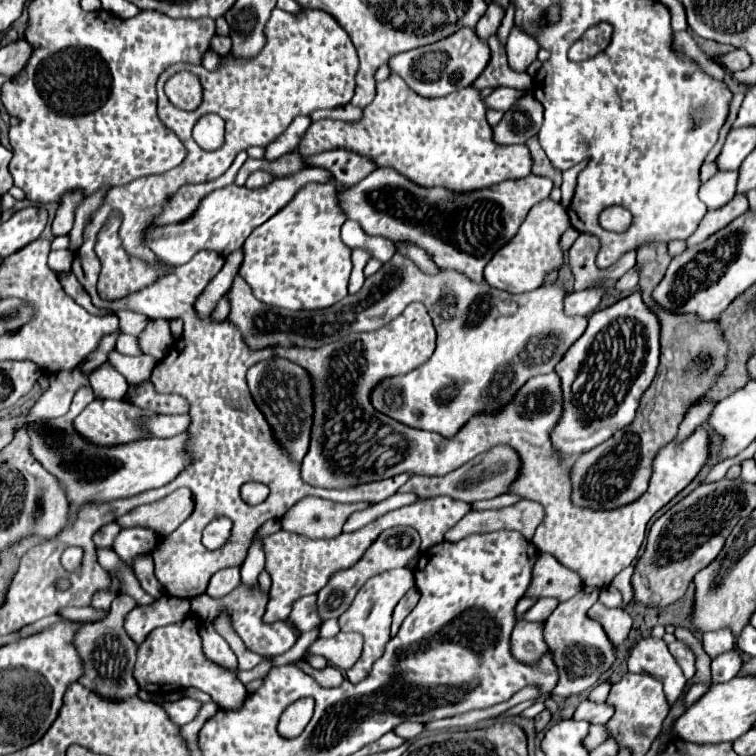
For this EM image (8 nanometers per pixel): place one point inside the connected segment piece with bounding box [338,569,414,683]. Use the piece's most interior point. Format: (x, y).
(370, 614)

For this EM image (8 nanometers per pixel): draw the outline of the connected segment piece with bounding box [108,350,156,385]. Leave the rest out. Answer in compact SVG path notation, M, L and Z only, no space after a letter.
M112 350L108 355L108 361L121 374L128 379L128 383L142 383L148 379L148 375L154 369L154 359L150 355L138 355L137 357L121 355Z

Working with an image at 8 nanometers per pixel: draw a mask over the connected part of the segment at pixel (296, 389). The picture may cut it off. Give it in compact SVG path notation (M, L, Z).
M268 359L252 365L246 374L247 384L252 398L260 411L266 415L276 439L292 455L294 461L302 461L310 445L312 429L312 381L304 367L288 359Z

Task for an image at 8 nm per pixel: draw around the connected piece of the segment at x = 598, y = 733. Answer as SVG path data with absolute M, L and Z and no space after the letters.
M590 725L588 734L585 738L584 745L589 751L603 743L608 736L605 725Z

